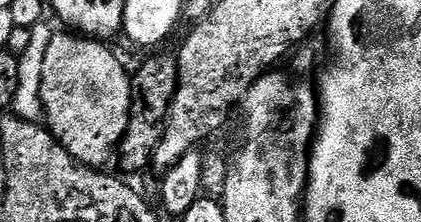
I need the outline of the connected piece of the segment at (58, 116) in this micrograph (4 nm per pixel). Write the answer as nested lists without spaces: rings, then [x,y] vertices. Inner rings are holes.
[[[55,31],[46,48],[42,64],[40,99],[46,128],[65,147],[73,159],[91,169],[102,170],[117,157],[119,144],[131,118],[131,73],[119,62],[119,57],[110,49],[110,44],[75,31]]]

